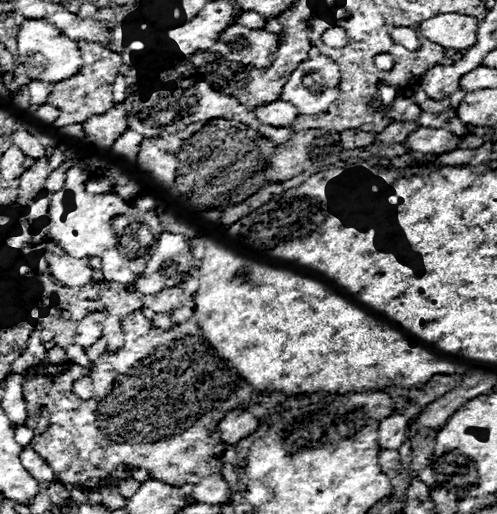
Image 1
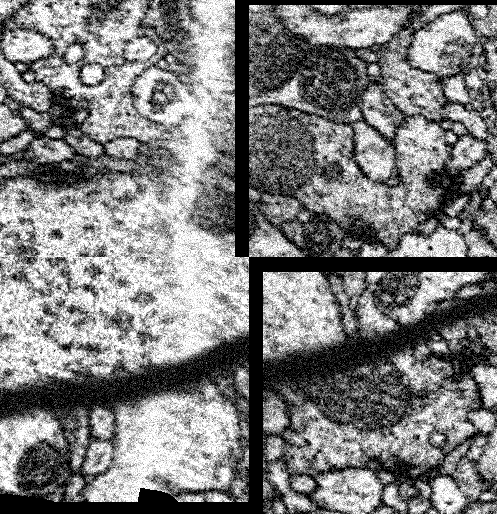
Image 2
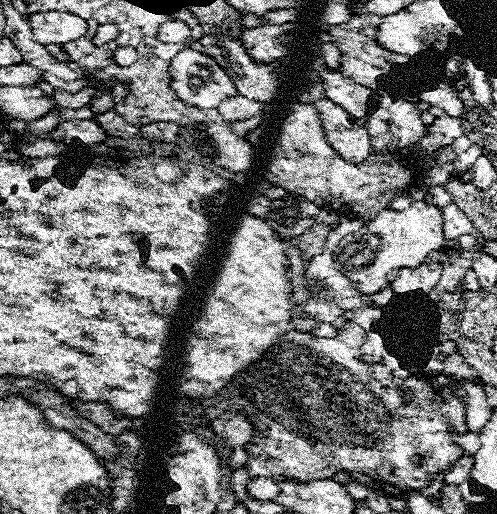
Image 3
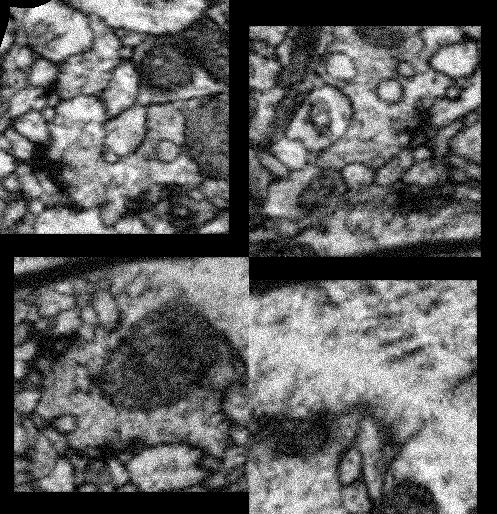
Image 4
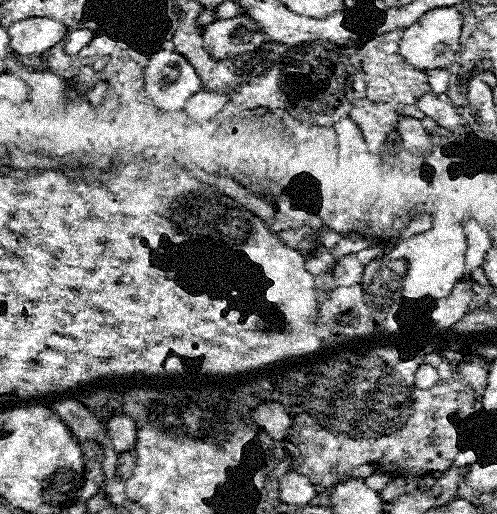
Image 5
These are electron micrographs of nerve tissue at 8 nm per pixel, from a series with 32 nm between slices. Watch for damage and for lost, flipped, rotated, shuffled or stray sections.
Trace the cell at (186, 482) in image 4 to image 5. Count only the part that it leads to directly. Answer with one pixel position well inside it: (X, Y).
(354, 501)

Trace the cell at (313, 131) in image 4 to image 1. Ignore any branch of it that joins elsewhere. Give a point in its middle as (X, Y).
(313, 86)

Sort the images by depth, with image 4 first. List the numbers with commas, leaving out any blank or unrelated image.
4, 2, 3, 1, 5

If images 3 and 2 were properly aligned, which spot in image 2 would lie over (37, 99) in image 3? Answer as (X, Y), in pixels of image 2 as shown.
(7, 118)

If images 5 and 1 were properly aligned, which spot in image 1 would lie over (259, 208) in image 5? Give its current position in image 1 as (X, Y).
(233, 216)

